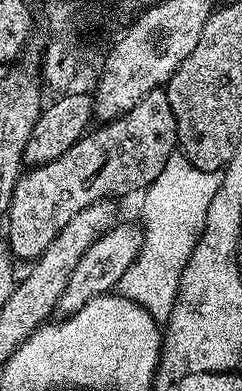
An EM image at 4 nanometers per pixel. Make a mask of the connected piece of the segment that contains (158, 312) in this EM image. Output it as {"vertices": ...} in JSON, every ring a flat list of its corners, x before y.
{"vertices":[[174,154,162,166,162,174,149,184,144,196,144,241,138,258,122,274,115,291,128,300,140,304,157,322,166,322,174,310,176,295,180,289,182,270,190,262,190,254,195,250,204,224,208,220,210,202,218,194,218,186,224,181,223,171,207,172,198,170,183,154]]}

